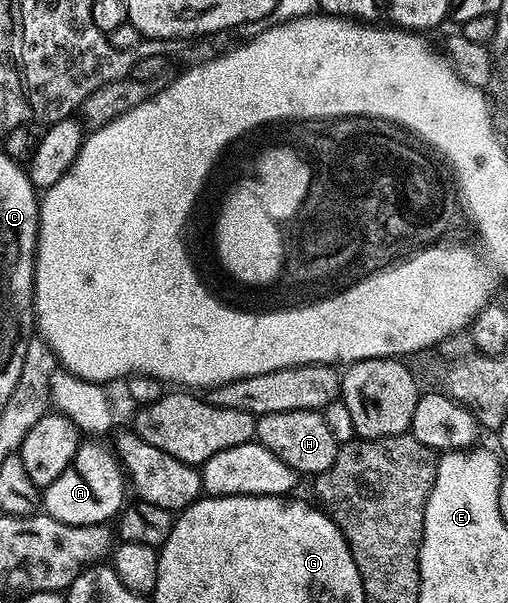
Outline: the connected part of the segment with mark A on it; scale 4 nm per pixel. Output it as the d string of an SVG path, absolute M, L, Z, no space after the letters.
M81 444L72 465L54 483L43 486L42 509L67 525L103 525L111 522L126 504L126 474L113 450L104 445Z

